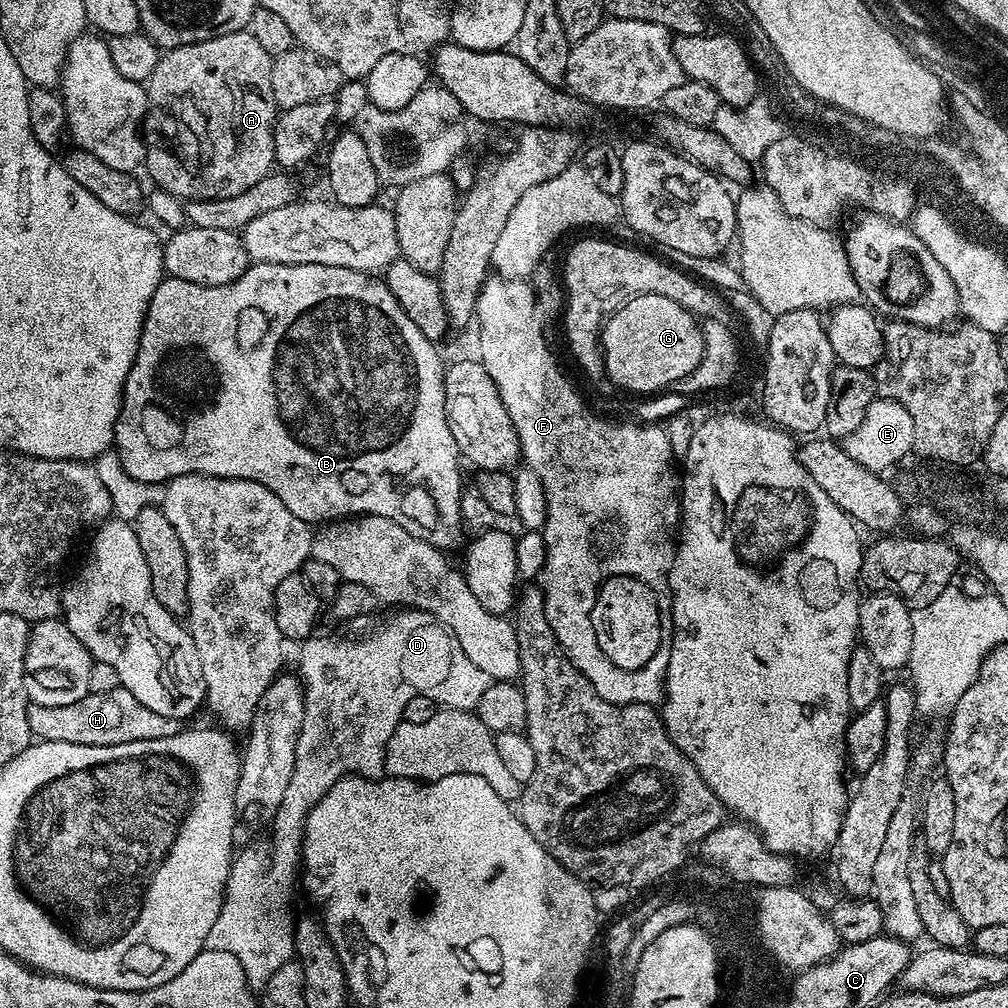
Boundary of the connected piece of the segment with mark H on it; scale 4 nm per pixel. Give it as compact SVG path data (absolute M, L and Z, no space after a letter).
M118 687L108 693L92 693L70 702L70 706L42 706L29 703L28 721L33 737L37 741L70 742L82 746L110 746L129 744L137 740L157 740L170 738L182 730L182 723L176 714L163 712L154 714L146 710L130 690Z

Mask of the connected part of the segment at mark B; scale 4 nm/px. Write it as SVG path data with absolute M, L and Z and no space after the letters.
M253 263L244 271L242 278L238 278L229 284L222 286L202 286L194 282L185 280L173 280L165 278L161 280L158 290L154 290L154 298L150 298L148 313L144 316L144 325L140 331L140 341L134 362L130 366L130 374L124 383L124 397L120 400L120 419L116 422L116 439L114 441L114 451L124 452L124 465L132 477L140 476L142 482L167 482L175 476L185 476L186 474L202 474L203 476L221 476L222 478L234 478L235 480L257 480L262 486L266 486L275 496L282 498L286 510L294 514L294 518L302 518L309 526L319 526L325 522L342 520L354 516L385 516L393 520L402 530L414 534L414 538L422 538L422 542L433 544L441 550L449 550L460 540L460 498L462 487L460 488L460 464L462 457L458 446L455 444L450 426L447 422L446 396L443 394L445 362L440 361L440 356L436 353L437 345L406 318L406 310L398 306L398 298L390 294L387 283L375 275L350 270L342 266L322 266L321 264L258 264Z

